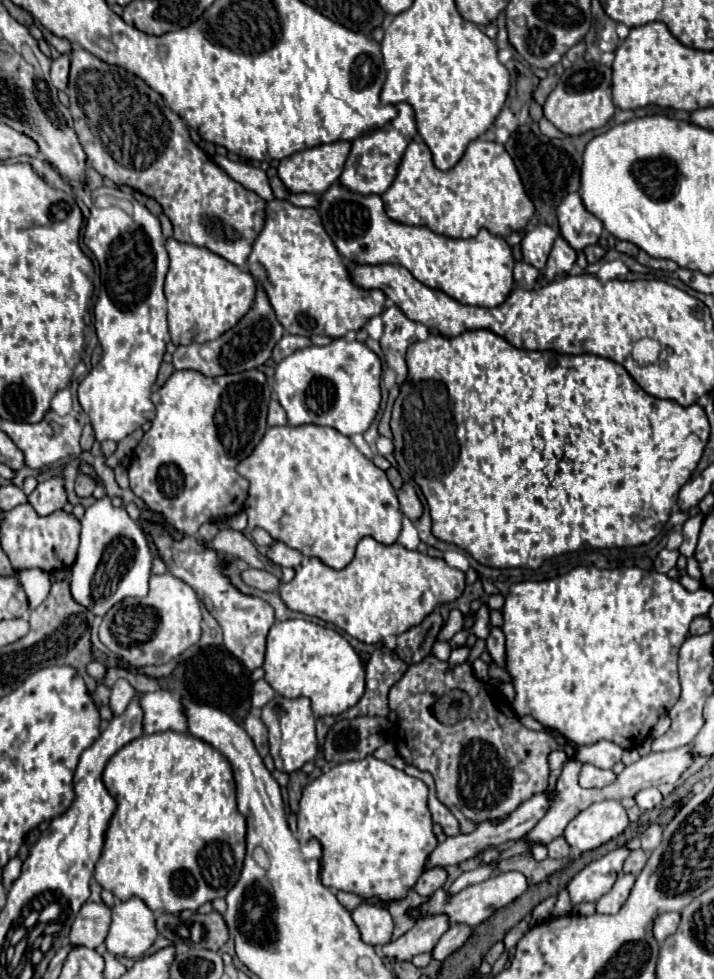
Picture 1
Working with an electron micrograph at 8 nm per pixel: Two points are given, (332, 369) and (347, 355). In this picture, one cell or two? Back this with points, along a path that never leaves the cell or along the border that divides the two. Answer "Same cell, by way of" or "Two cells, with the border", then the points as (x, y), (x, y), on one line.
Same cell, by way of (337, 360)

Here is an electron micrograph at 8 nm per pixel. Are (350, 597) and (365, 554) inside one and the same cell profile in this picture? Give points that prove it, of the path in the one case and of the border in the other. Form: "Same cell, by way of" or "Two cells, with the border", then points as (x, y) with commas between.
Same cell, by way of (367, 589), (365, 567)

